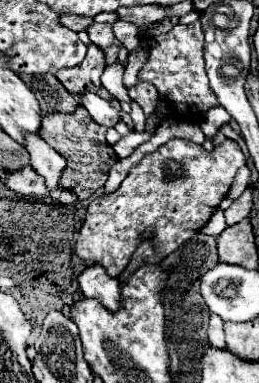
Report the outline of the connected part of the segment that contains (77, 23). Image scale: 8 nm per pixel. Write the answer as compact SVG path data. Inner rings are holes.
M60 18L60 22L74 32L82 32L82 30L88 30L86 26L90 26L94 20L90 20L90 18L86 18L86 20L84 18Z

